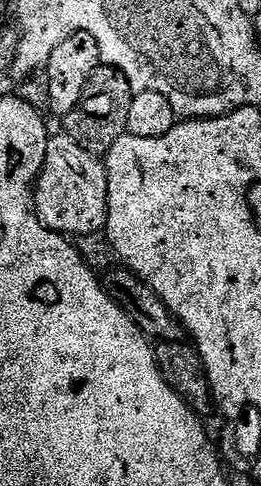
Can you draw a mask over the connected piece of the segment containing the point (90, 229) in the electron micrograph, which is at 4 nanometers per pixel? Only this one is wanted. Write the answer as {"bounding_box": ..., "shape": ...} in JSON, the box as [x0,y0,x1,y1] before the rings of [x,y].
{"bounding_box":[34,136,110,240],"shape":[[[68,136],[51,137],[47,141],[44,164],[38,173],[38,185],[34,187],[34,212],[53,234],[79,240],[105,231],[110,211],[108,180],[105,165],[94,157],[91,151]]]}

